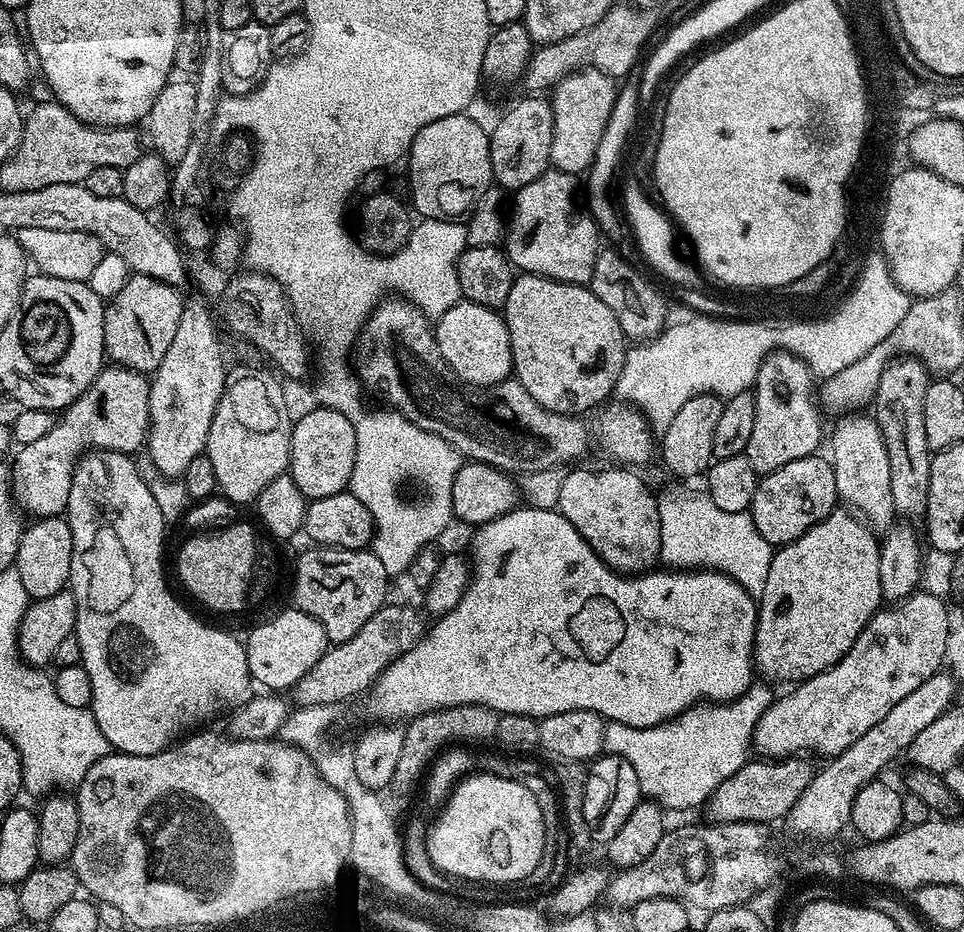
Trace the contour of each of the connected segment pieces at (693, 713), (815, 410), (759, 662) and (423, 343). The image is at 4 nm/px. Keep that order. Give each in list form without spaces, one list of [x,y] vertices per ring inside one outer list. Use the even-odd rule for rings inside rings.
[[[752,690],[731,702],[701,702],[667,724],[655,724],[653,728],[631,728],[625,724],[608,722],[604,726],[604,752],[626,758],[626,762],[634,766],[640,791],[649,801],[665,810],[692,808],[695,804],[703,805],[712,792],[722,786],[722,782],[726,782],[743,764],[748,763],[752,735],[767,709],[768,704],[760,701],[759,694]]]
[[[777,350],[764,359],[754,385],[756,397],[756,414],[754,416],[754,434],[750,434],[747,456],[750,458],[750,466],[754,466],[757,477],[763,478],[774,470],[786,466],[786,462],[794,462],[798,458],[806,458],[817,451],[820,444],[820,435],[824,428],[820,425],[821,409],[818,407],[817,397],[814,395],[814,373],[804,360],[800,360],[794,354]]]
[[[832,511],[797,540],[773,551],[766,590],[758,597],[756,609],[756,642],[752,654],[759,675],[761,672],[772,680],[799,682],[833,668],[854,646],[870,618],[881,611],[882,578],[878,576],[881,541],[859,515],[840,511]]]
[[[388,298],[381,301],[371,309],[362,328],[363,336],[364,341],[358,344],[361,368],[359,371],[362,373],[363,383],[369,389],[377,388],[393,404],[391,407],[399,415],[414,422],[422,430],[450,442],[461,457],[469,461],[495,465],[496,468],[512,474],[527,474],[543,468],[566,466],[564,464],[574,459],[588,440],[588,428],[583,424],[583,419],[563,416],[538,406],[538,402],[534,402],[534,398],[526,394],[526,386],[522,386],[515,378],[482,389],[475,386],[452,388],[454,377],[440,353],[433,321],[409,300]]]

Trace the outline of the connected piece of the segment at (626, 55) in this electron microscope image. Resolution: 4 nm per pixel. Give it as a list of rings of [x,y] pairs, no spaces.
[[[617,3],[605,14],[602,22],[586,29],[585,32],[537,47],[532,52],[522,75],[522,83],[528,87],[527,91],[532,94],[543,93],[556,85],[563,76],[581,68],[597,68],[598,71],[605,72],[607,76],[613,78],[627,77],[628,73],[637,67],[636,59],[640,56],[640,47],[647,42],[648,35],[652,32],[649,13],[644,10],[633,10],[628,4],[627,6]]]

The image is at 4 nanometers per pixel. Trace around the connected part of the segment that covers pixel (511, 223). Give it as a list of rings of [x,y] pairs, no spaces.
[[[549,170],[518,189],[516,205],[510,208],[510,219],[506,224],[506,255],[521,273],[588,286],[592,283],[594,262],[602,251],[602,233],[592,213],[581,201],[580,204],[576,201],[576,184],[572,180],[575,179],[567,172]]]

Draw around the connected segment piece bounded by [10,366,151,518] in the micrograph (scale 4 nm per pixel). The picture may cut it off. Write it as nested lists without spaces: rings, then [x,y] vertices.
[[[108,366],[96,375],[96,381],[72,404],[63,409],[62,419],[42,438],[23,445],[19,449],[16,461],[11,461],[10,475],[13,480],[14,500],[21,509],[33,512],[33,517],[60,516],[68,507],[72,473],[76,470],[77,459],[74,454],[80,446],[85,448],[103,448],[105,451],[136,454],[145,447],[149,433],[150,392],[149,377],[143,372],[133,372],[131,368]]]

